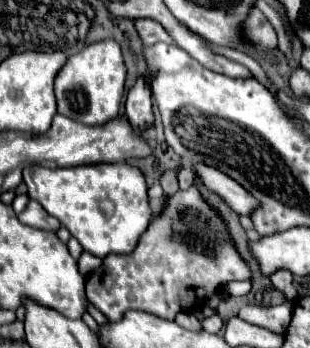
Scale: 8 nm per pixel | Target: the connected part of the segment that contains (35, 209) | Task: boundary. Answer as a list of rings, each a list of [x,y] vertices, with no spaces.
[[[29,200],[27,208],[19,214],[19,220],[27,226],[35,226],[35,228],[41,228],[41,230],[51,230],[51,232],[57,232],[59,230],[59,220],[53,218],[51,214],[47,214],[43,210],[41,204],[37,204],[35,200]]]

